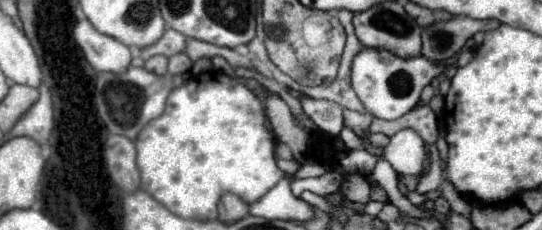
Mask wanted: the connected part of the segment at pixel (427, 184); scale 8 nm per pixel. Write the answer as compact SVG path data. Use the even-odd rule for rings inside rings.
M430 146L430 160L432 160L430 172L416 186L416 192L420 192L420 194L428 194L430 190L436 190L442 182L442 168L440 168L440 156L438 156L436 146Z

